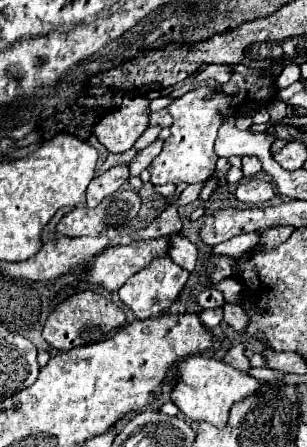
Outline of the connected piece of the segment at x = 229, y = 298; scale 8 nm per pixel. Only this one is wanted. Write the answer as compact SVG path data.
M224 279L218 285L210 285L210 287L220 289L224 293L226 303L240 303L240 283L236 279Z

